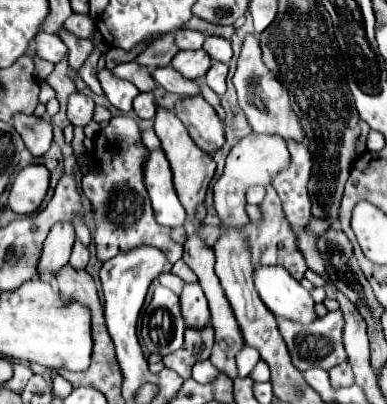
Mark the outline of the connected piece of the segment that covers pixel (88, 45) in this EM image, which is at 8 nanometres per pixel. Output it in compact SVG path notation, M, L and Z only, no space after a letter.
M60 31L58 35L60 35L60 39L66 43L66 47L68 47L70 67L72 67L74 71L78 71L78 69L82 67L82 63L88 59L88 55L92 53L92 49L94 49L92 41L90 41L90 39L78 39L78 37L74 37L74 35L68 33L68 31Z

